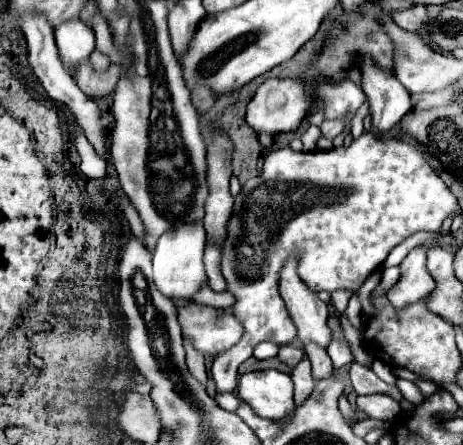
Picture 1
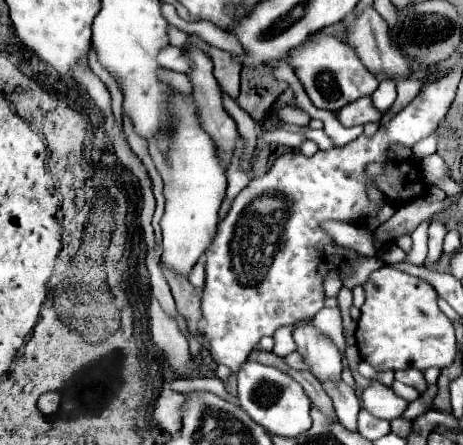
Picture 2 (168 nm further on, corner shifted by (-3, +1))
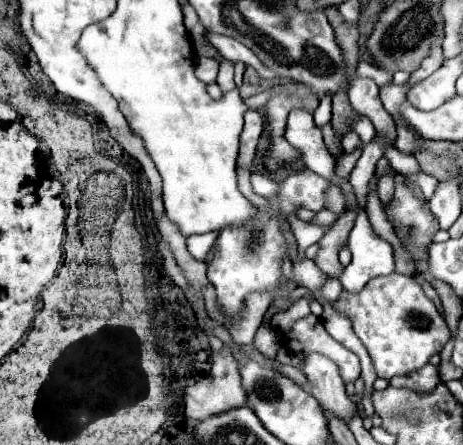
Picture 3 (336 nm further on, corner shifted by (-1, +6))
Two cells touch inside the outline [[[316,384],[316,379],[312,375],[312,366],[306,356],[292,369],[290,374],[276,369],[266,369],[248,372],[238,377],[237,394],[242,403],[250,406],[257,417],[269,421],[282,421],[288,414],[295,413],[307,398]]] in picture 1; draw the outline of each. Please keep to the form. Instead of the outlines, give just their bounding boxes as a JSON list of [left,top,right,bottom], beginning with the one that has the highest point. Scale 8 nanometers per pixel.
[[291,356,316,409],[237,369,295,421]]

